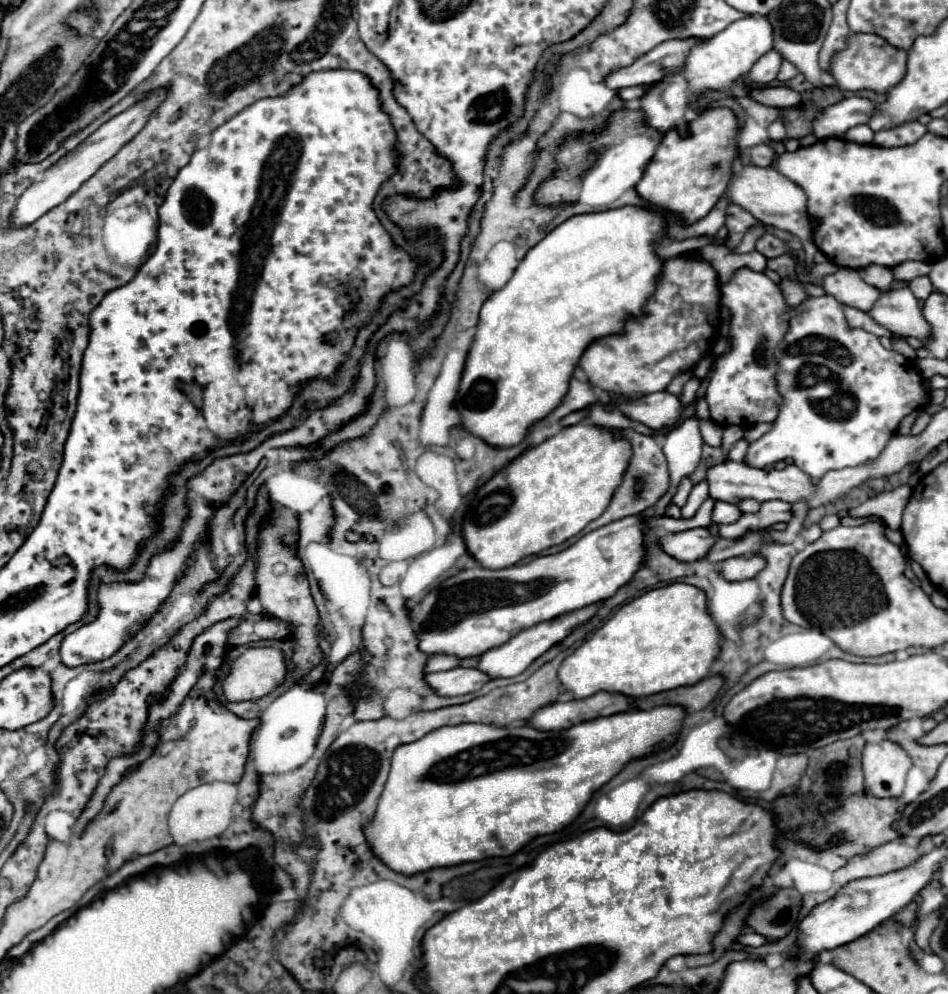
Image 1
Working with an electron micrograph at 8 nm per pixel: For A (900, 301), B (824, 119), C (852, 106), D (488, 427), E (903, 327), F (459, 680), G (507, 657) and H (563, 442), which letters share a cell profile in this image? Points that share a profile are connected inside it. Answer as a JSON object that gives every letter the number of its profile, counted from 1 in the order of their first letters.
{"A":1,"B":2,"C":2,"D":3,"E":1,"F":4,"G":5,"H":6}

